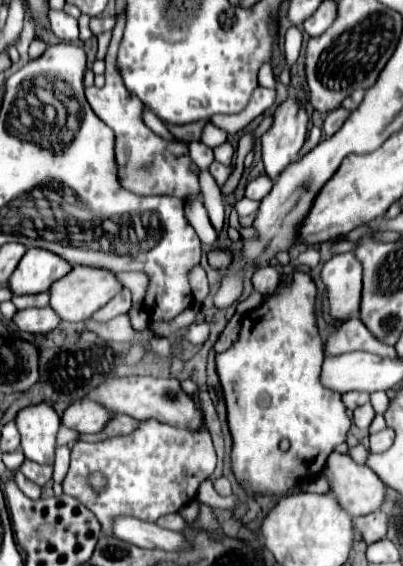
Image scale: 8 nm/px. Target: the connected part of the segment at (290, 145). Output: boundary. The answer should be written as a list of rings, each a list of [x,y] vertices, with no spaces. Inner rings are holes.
[[[290,97],[274,113],[274,125],[268,133],[262,135],[262,161],[266,175],[274,181],[292,161],[298,159],[298,153],[306,141],[308,115],[304,109],[304,99],[300,105]]]

